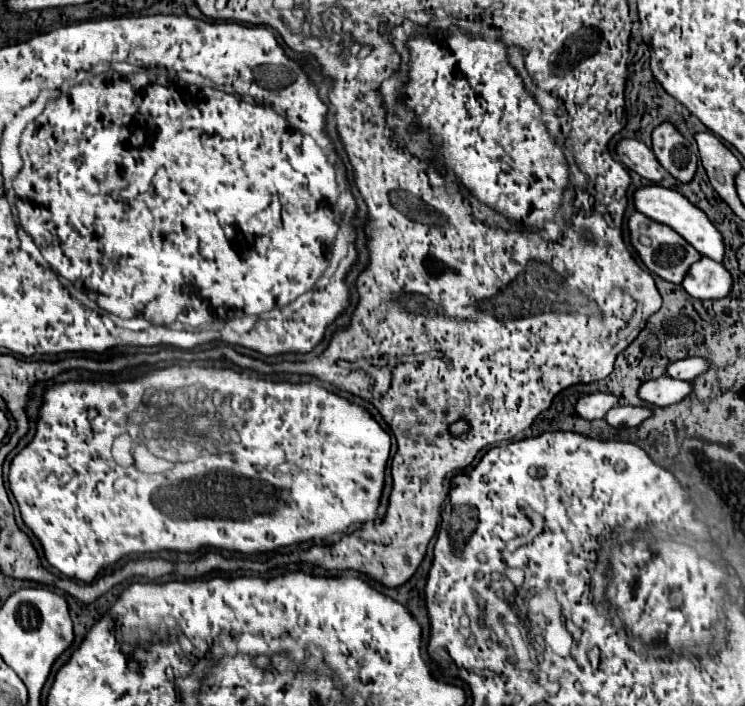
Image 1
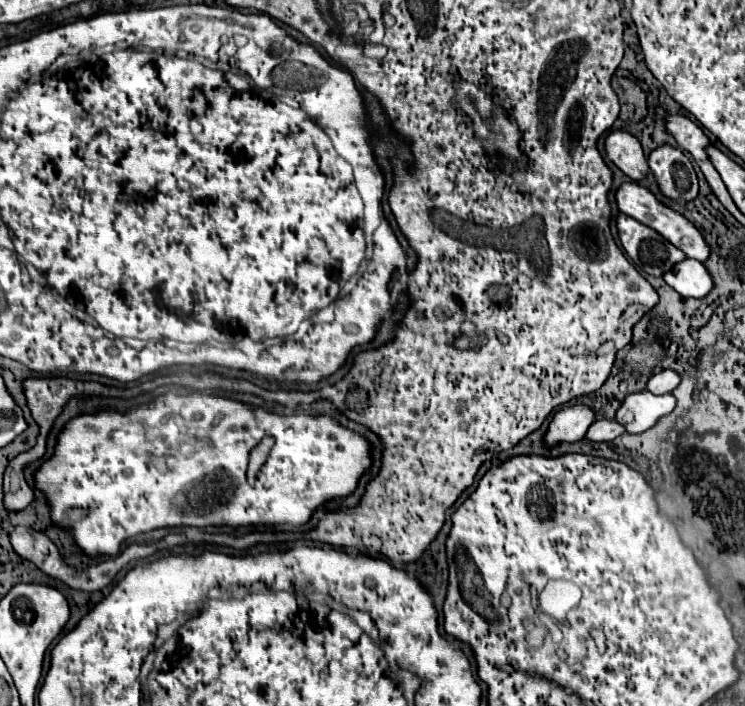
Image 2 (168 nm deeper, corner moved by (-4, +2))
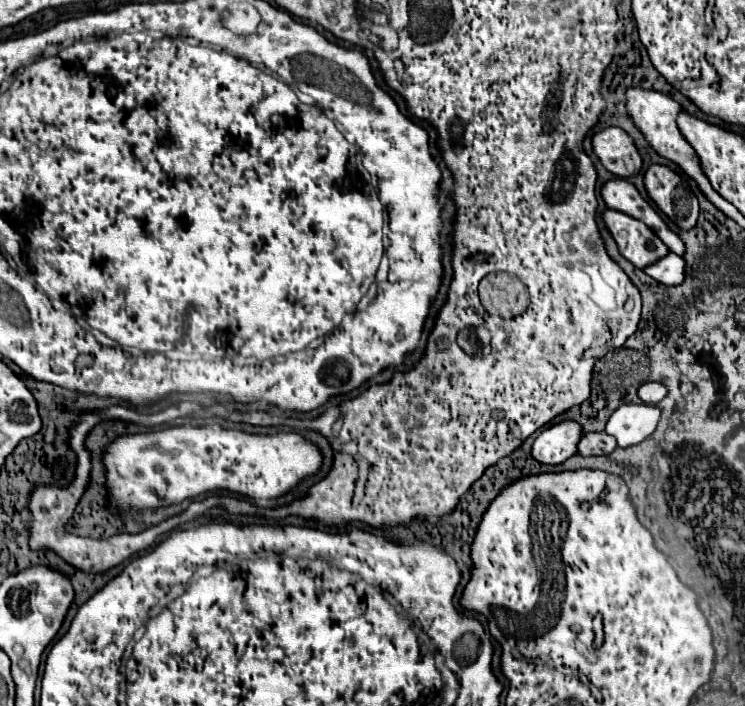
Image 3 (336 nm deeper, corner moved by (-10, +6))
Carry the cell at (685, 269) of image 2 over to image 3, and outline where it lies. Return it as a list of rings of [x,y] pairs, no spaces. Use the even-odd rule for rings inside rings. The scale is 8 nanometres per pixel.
[[[668,254],[660,262],[644,268],[644,272],[666,286],[678,286],[686,278],[686,260],[678,254]]]

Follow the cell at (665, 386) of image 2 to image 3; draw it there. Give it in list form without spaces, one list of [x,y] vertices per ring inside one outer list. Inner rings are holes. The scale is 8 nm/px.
[[[646,382],[638,390],[638,396],[648,404],[658,404],[666,394],[668,394],[668,388],[662,382]]]

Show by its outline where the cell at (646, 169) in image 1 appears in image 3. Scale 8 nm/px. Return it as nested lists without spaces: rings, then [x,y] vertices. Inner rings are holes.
[[[604,128],[592,138],[594,154],[616,176],[630,178],[642,170],[642,154],[622,128]]]

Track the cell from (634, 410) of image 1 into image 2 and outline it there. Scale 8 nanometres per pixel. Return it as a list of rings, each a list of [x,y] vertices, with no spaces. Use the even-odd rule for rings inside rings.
[[[596,420],[588,432],[586,432],[586,440],[590,442],[612,442],[614,438],[622,436],[624,434],[624,428],[622,424],[614,422],[614,420]]]

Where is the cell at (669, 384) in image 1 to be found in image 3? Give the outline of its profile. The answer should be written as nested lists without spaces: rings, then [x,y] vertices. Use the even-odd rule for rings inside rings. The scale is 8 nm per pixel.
[[[624,404],[608,420],[606,432],[612,434],[618,446],[634,446],[644,442],[656,430],[662,410],[652,404]]]

